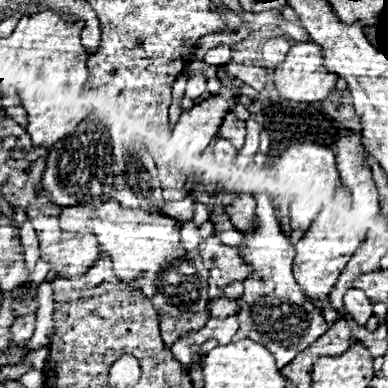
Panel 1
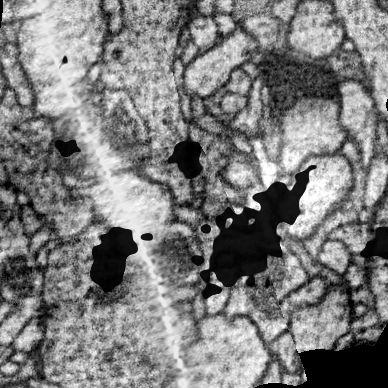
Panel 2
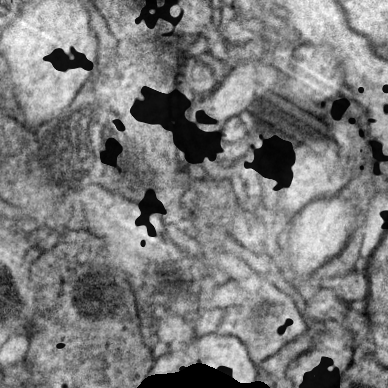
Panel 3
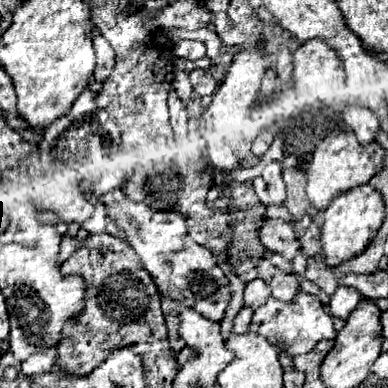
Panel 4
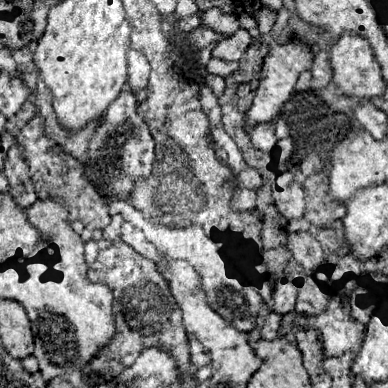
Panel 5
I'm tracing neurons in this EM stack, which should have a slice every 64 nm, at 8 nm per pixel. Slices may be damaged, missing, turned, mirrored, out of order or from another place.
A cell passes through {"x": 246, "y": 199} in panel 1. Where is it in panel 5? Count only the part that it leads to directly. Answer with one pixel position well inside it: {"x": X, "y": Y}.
{"x": 304, "y": 247}

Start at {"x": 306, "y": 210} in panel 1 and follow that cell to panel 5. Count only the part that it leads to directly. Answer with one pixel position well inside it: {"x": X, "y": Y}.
{"x": 358, "y": 162}

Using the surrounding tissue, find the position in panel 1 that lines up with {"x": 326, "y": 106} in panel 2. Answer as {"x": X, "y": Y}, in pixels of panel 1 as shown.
{"x": 324, "y": 148}

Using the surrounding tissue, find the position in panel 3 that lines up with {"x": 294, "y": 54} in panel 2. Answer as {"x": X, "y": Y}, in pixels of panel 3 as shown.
{"x": 290, "y": 101}

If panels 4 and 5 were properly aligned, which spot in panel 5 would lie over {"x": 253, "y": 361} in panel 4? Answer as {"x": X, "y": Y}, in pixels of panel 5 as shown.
{"x": 276, "y": 367}

